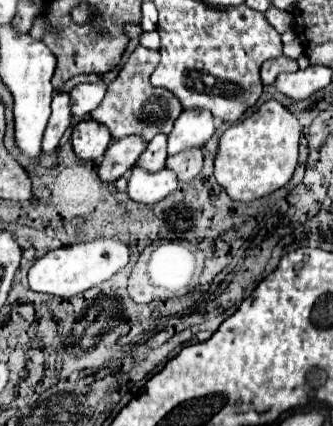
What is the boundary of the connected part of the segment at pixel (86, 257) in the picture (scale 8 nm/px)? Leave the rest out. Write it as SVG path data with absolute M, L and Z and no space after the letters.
M99 237L91 241L75 241L73 245L63 245L55 251L49 251L33 263L29 269L29 287L37 293L49 293L61 299L69 299L87 289L93 289L113 277L129 263L129 249L123 241L115 237Z

